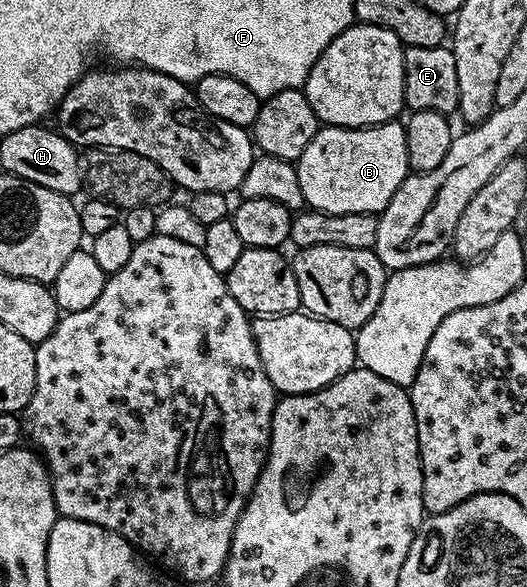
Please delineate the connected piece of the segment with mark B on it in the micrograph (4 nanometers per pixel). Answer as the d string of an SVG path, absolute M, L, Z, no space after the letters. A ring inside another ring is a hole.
M399 120L383 122L379 126L348 128L345 126L324 125L313 136L309 148L300 156L297 169L301 180L303 201L310 209L326 214L348 214L365 212L378 215L387 207L393 192L407 179L407 132L404 123Z

